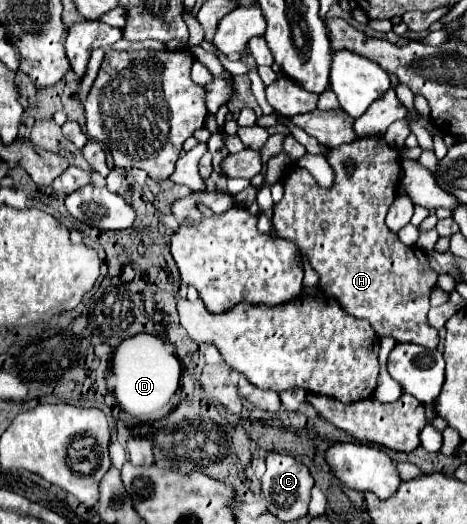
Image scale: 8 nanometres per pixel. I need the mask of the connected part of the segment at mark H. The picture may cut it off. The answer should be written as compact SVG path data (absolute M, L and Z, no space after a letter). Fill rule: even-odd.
M384 135L362 137L352 143L344 143L340 147L328 149L326 161L334 171L334 185L320 187L316 179L302 167L290 167L284 177L284 199L274 205L274 229L278 237L292 239L298 243L300 251L308 255L312 267L320 275L318 287L336 297L342 309L348 315L362 317L370 321L378 337L392 335L398 343L416 343L426 349L438 347L438 331L428 323L426 315L430 309L430 291L436 285L436 271L430 269L428 257L418 247L406 247L394 231L390 231L384 223L388 207L396 199L398 179L400 179L400 161L398 149L390 147ZM344 161L354 163L352 175L346 173Z

